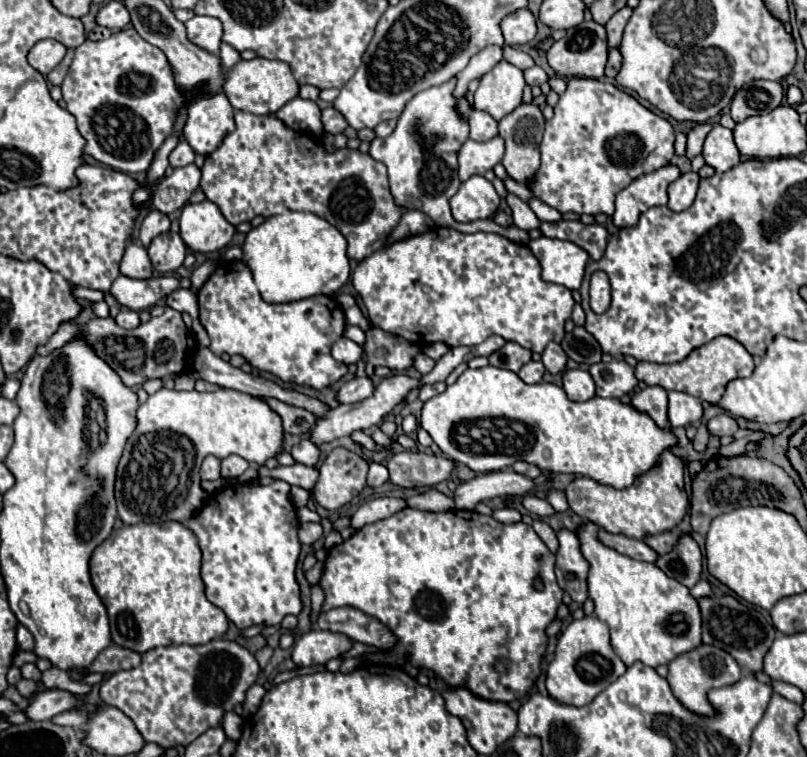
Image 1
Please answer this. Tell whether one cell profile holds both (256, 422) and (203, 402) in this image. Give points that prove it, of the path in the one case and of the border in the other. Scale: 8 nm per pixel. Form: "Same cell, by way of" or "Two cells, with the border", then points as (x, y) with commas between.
Same cell, by way of (230, 410)

